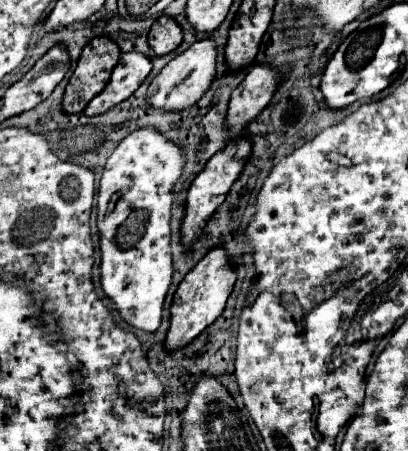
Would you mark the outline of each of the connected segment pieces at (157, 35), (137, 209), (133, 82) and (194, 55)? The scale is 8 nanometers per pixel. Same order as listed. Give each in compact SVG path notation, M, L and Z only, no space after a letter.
M160 16L148 32L148 44L156 56L164 56L176 50L180 42L182 42L182 30L170 16Z
M140 128L112 152L98 188L100 284L122 320L144 332L156 332L160 326L164 296L172 282L170 192L182 168L180 146L168 142L154 128Z
M136 52L122 54L110 76L110 82L98 96L94 96L90 100L84 114L100 116L100 114L108 112L110 108L114 108L116 104L124 102L146 80L150 70L152 70L152 62L144 54L136 54Z
M198 40L188 50L178 54L174 60L170 60L162 72L150 82L146 92L146 104L148 108L166 110L166 112L180 112L190 108L200 100L200 96L208 90L210 82L216 74L216 46L212 40Z

